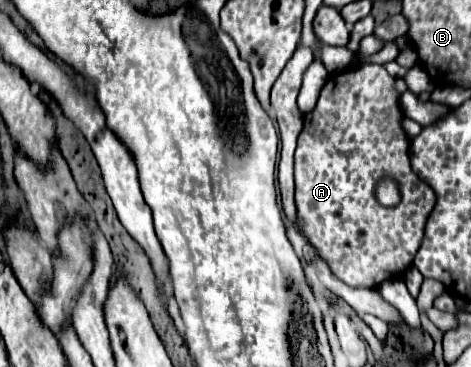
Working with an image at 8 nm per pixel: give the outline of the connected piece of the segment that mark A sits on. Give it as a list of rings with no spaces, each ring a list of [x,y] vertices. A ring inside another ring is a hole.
[[[364,65],[330,75],[316,107],[304,115],[304,129],[294,155],[296,231],[302,231],[300,235],[328,263],[332,275],[350,287],[378,287],[382,281],[392,279],[392,275],[402,277],[420,249],[426,219],[436,203],[434,191],[410,167],[410,139],[402,129],[402,119],[394,77],[382,65]],[[382,177],[392,177],[398,183],[402,199],[394,207],[384,207],[376,199],[374,191]]]

